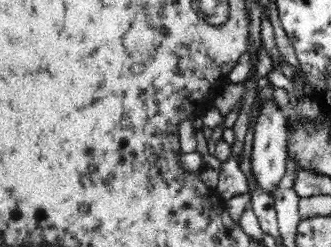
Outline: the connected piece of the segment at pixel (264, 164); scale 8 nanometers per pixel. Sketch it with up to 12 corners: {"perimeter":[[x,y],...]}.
{"perimeter":[[271,100],[255,124],[251,172],[273,192],[287,174],[287,118]]}

